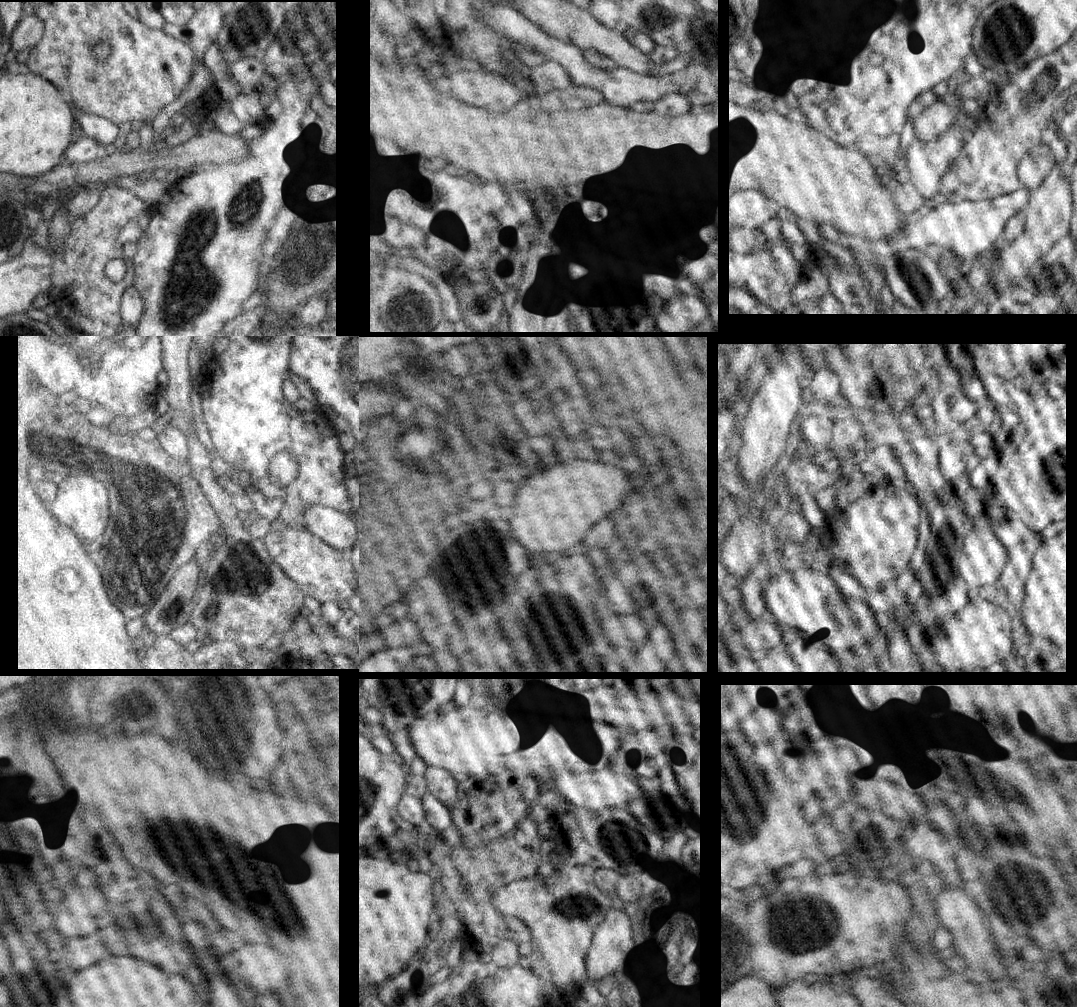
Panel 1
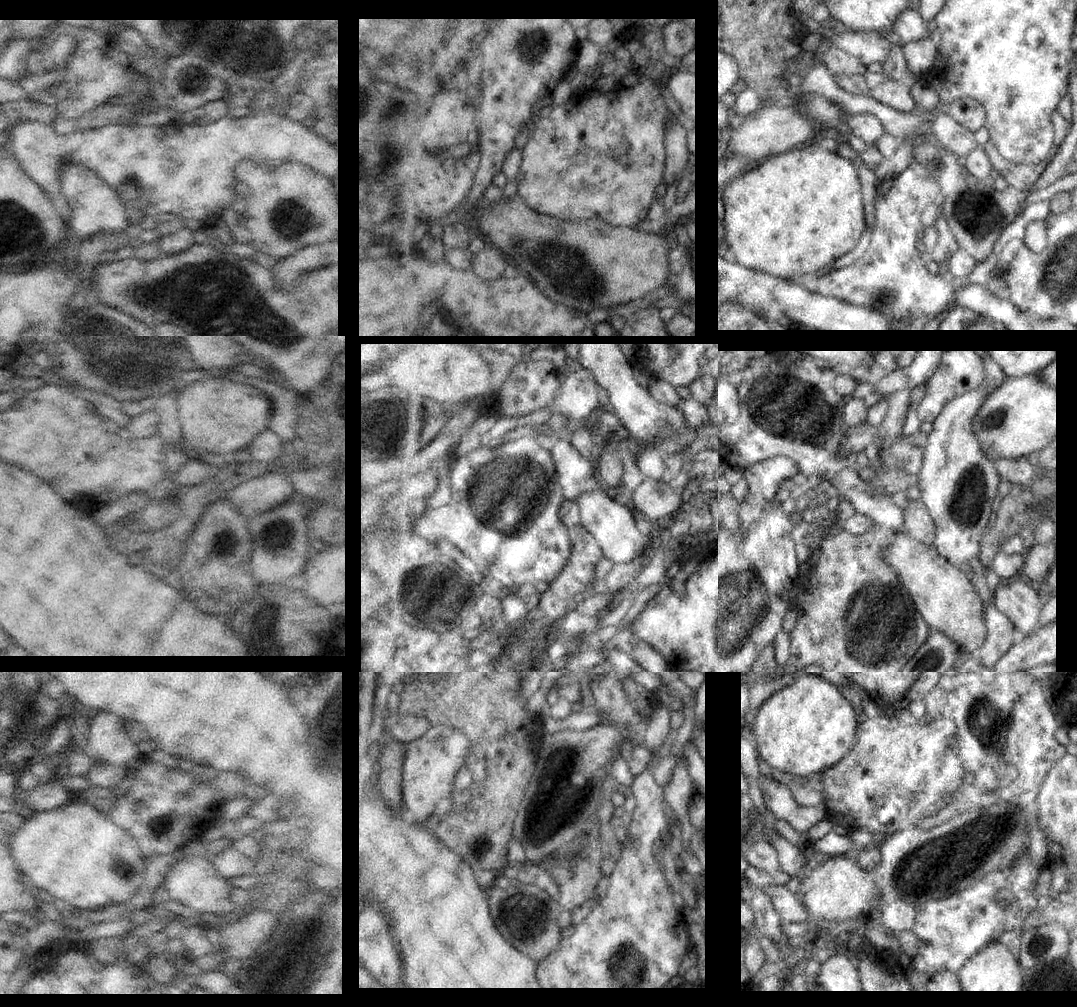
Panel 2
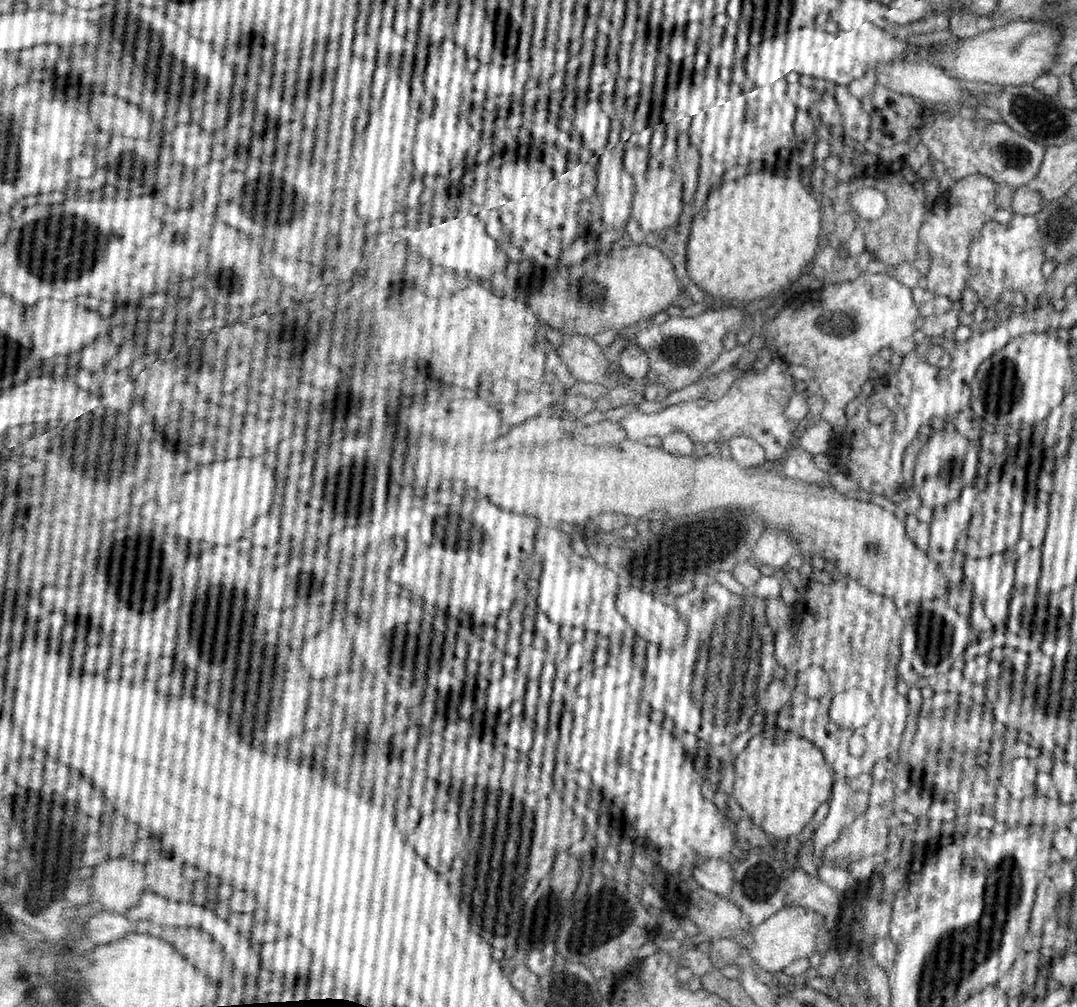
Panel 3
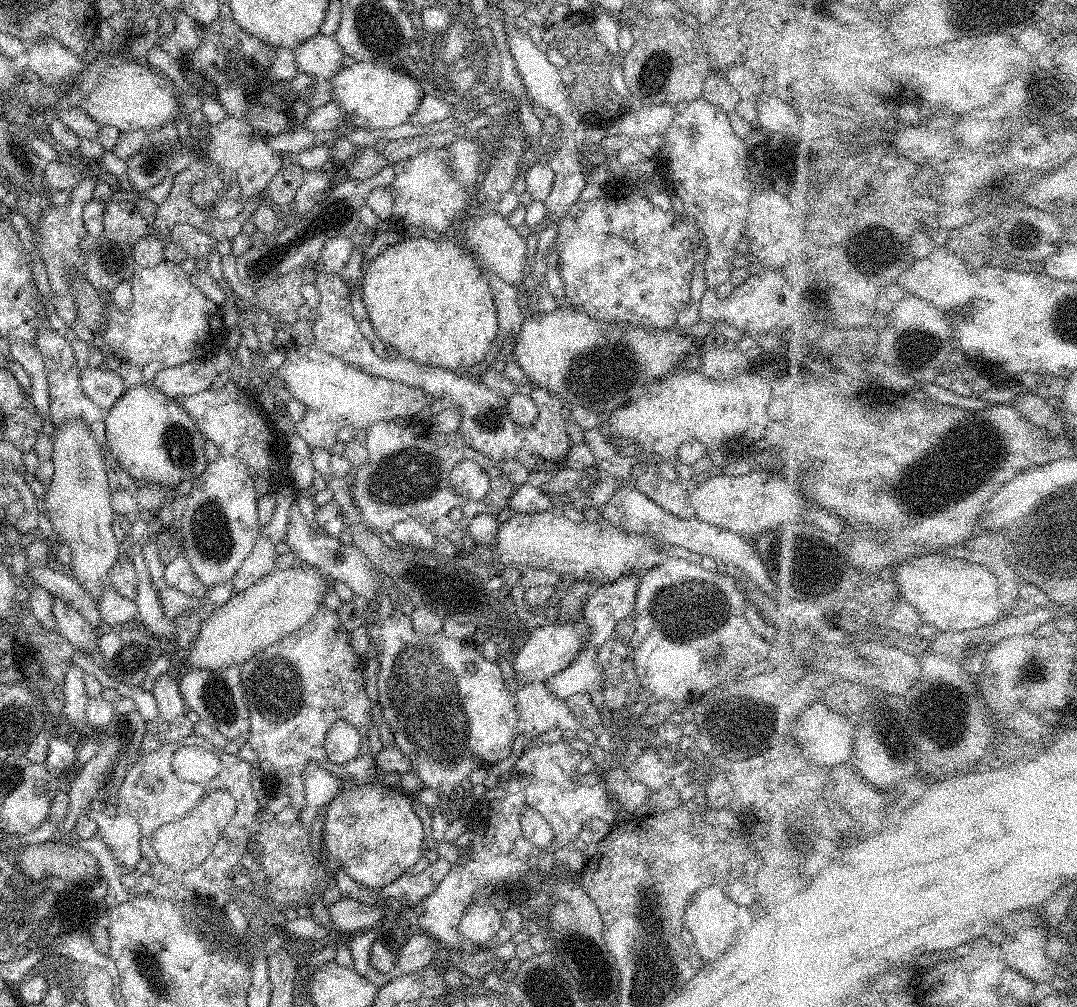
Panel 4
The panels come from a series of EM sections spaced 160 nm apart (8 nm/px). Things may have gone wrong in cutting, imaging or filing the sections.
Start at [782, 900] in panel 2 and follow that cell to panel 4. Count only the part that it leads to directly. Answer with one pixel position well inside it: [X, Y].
[428, 983]

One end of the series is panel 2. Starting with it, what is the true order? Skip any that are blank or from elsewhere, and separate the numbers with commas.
2, 4, 3, 1

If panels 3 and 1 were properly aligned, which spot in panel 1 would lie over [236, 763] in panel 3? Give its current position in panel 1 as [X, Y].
[199, 775]

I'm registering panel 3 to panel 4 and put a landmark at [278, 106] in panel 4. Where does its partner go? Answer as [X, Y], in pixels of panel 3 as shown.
[906, 50]

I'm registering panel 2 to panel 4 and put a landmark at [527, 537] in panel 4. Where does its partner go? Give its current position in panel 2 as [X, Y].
[672, 442]

